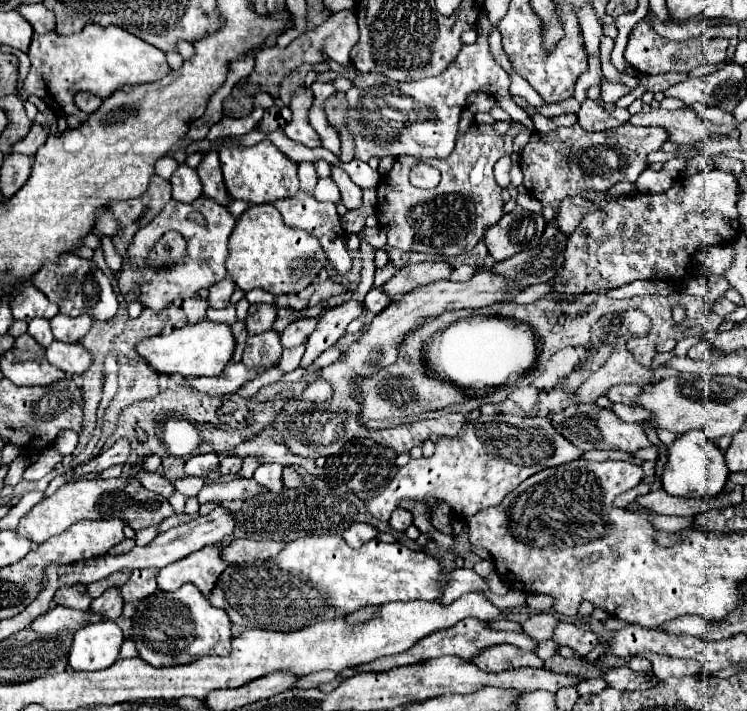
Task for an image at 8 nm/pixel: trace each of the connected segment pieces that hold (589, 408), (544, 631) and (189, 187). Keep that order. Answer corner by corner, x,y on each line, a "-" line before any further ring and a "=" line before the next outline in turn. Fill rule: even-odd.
594,403
570,405
564,411
550,415
550,421
554,421
554,429
558,429
558,433
562,433
562,437
570,439
582,451
614,449
614,451
634,453
634,451
650,445
650,441
648,441
640,423
624,423
610,409
600,409
=
536,613
526,623
522,623
526,633
532,635
534,639
538,639
538,641
552,639
556,625
558,625
558,617
552,615
552,613
=
180,165
174,171
170,183
172,183
172,199
180,203
192,203
202,195
202,183
198,171
188,165

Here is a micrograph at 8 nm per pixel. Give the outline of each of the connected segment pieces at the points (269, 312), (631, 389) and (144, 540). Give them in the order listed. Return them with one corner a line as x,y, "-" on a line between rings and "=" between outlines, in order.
250,305
244,325
250,335
256,335
256,333
270,331
274,321
276,321
276,307
274,305
=
616,385
616,387
608,389
606,397
608,397
612,403
634,405
634,399
636,399
638,393
642,393
642,387
636,387
636,385
=
158,527
142,529
142,531
138,531
138,537
136,537
136,545
148,545
148,543
150,543
150,541
154,541
158,535
160,535
160,529
158,529

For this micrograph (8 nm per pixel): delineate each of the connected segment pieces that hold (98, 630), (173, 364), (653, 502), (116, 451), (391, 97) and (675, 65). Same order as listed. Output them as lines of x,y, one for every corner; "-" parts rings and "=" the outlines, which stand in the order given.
100,621
80,629
70,649
70,665
76,671
100,671
110,667
124,643
122,629
114,621
=
204,319
202,323
184,325
182,329
174,329
168,335
154,335
146,341
138,341
136,345
140,357
158,373
166,375
182,375
182,377
214,377
222,373
234,353
234,337
230,325
214,323
=
664,489
650,491
642,497
636,497
636,501
642,509
650,509
658,515
684,515
688,517
688,499
682,497
672,497
=
116,441
108,451
96,455
94,459
82,463
82,465
76,465
74,469
66,471
66,477
68,479
80,479
88,473
102,473
104,469
112,467
112,465
124,465
126,459
128,459
128,453
130,453
130,443
128,441
=
480,31
476,43
464,45
450,67
438,77
400,83
382,73
358,73
352,89
346,93
350,103
348,129
356,141
356,159
368,161
370,157
386,155
414,155
420,159
448,157
454,149
458,119
466,97
472,91
486,91
499,99
511,98
510,83
508,73
492,57
484,31
=
640,21
630,31
624,59
628,65
632,65
634,69
638,69
640,73
646,73
646,75
660,75
660,73
670,73
670,71
690,73
698,65
722,63
726,59
726,47
728,47
728,39
724,39
724,37
714,37
714,39
696,37
696,39
688,39
688,41
670,41
670,39
660,37
650,27
648,21

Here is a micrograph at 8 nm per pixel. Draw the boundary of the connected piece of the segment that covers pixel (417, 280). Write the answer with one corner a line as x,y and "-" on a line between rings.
430,261
430,263
412,263
396,271
396,275
382,287
384,293
392,299
400,299
420,285
428,285
432,281
450,279
452,265
446,261

